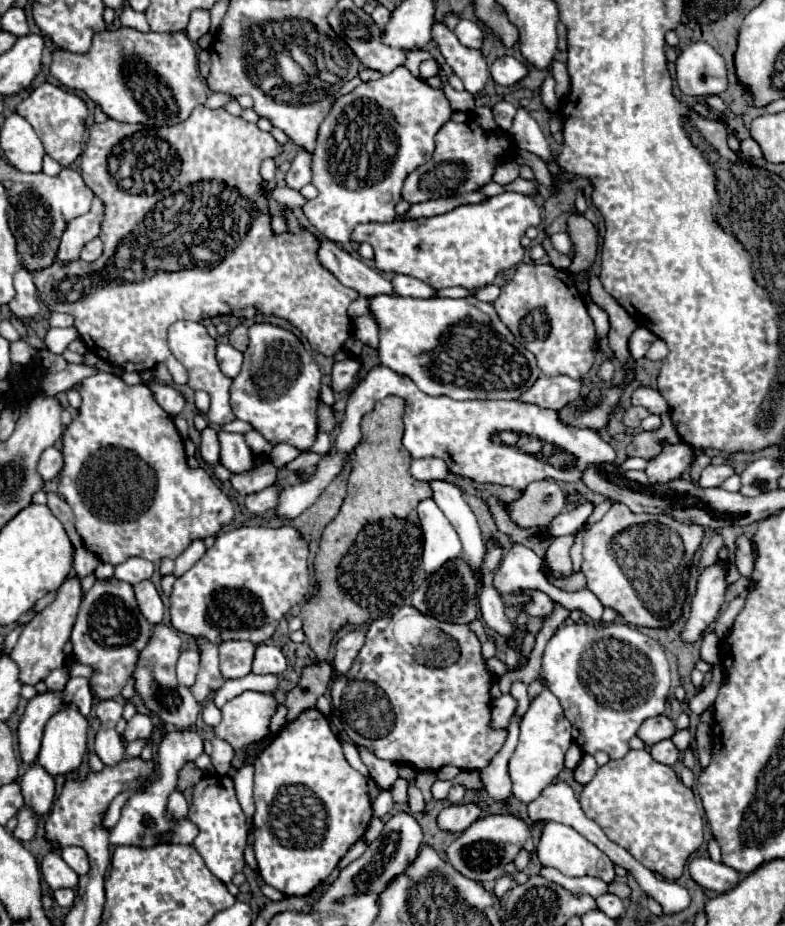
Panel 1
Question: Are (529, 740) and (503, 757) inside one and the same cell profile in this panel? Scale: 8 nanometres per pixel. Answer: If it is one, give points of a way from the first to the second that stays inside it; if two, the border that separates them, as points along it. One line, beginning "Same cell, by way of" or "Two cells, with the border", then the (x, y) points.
Two cells, with the border (512, 794), (512, 779), (509, 775), (508, 766), (518, 745), (521, 717)

